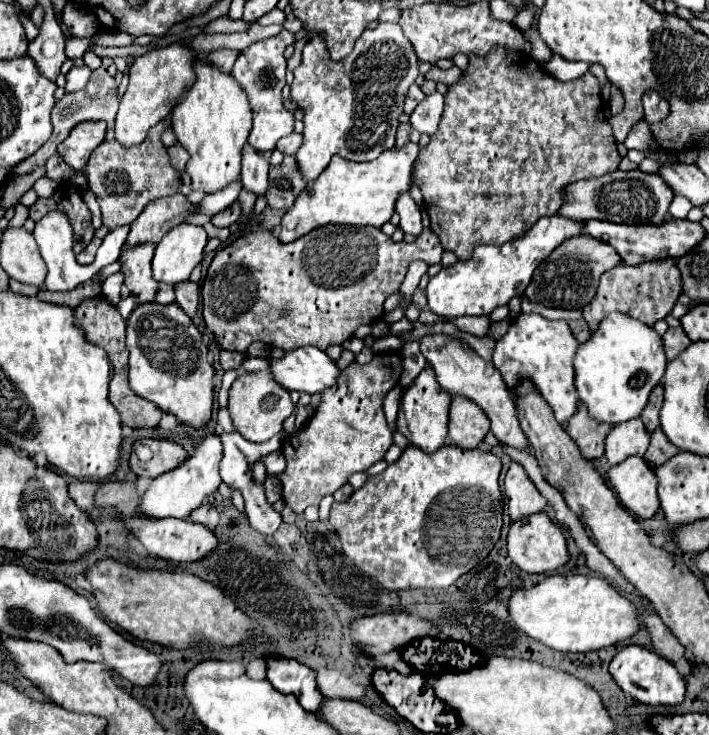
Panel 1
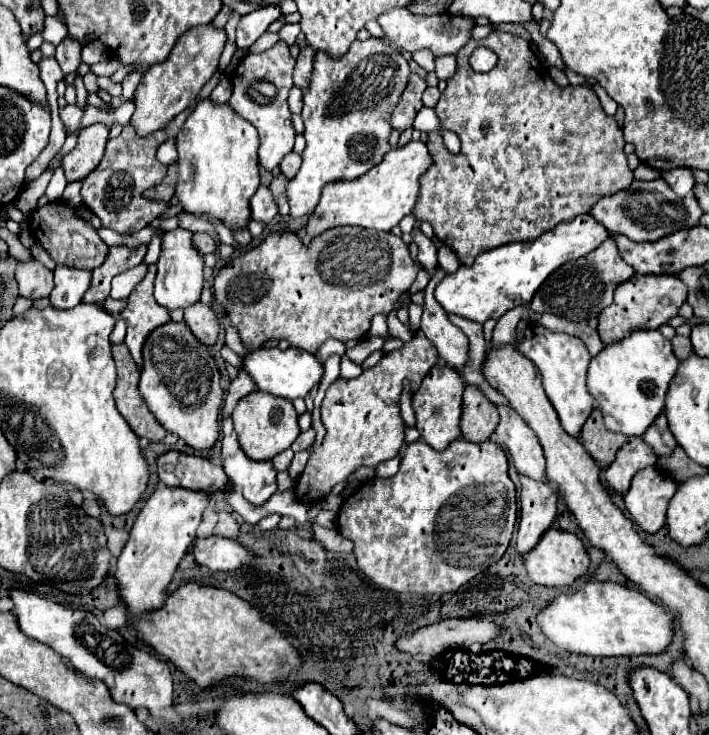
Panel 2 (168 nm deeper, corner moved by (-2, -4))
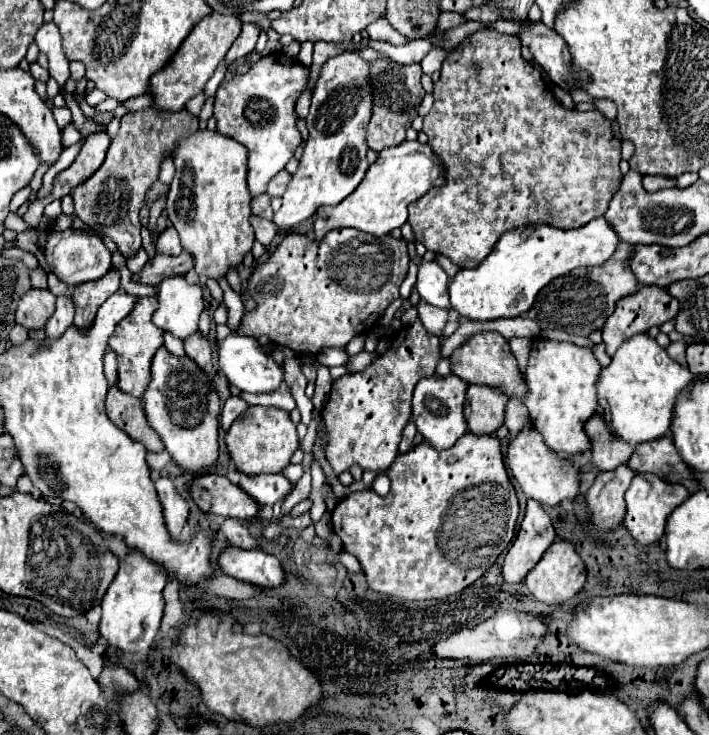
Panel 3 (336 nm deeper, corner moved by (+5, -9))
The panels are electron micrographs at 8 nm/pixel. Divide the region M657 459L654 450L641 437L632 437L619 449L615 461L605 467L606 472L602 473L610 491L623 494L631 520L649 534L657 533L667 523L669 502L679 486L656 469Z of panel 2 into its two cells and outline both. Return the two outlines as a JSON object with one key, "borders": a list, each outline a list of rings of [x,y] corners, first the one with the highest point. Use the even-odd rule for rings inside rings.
{"borders":[[[[632,437],[619,449],[615,461],[605,467],[606,472],[602,475],[610,491],[626,494],[636,473],[646,467],[655,466],[657,459],[654,450],[641,437]]],[[[656,466],[636,473],[624,496],[627,512],[642,531],[655,534],[667,523],[667,509],[679,484],[660,473]]]]}

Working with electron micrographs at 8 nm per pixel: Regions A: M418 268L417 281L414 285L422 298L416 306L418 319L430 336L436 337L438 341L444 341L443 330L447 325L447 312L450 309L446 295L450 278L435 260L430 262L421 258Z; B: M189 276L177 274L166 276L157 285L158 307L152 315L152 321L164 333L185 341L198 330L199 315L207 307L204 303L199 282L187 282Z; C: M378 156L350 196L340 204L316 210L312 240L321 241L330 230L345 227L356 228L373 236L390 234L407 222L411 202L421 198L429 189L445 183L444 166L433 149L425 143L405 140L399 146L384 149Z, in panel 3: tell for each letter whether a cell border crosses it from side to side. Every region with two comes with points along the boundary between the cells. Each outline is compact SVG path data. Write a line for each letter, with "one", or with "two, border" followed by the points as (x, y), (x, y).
A: two, border (421, 299), (434, 305), (447, 309)
B: one
C: one

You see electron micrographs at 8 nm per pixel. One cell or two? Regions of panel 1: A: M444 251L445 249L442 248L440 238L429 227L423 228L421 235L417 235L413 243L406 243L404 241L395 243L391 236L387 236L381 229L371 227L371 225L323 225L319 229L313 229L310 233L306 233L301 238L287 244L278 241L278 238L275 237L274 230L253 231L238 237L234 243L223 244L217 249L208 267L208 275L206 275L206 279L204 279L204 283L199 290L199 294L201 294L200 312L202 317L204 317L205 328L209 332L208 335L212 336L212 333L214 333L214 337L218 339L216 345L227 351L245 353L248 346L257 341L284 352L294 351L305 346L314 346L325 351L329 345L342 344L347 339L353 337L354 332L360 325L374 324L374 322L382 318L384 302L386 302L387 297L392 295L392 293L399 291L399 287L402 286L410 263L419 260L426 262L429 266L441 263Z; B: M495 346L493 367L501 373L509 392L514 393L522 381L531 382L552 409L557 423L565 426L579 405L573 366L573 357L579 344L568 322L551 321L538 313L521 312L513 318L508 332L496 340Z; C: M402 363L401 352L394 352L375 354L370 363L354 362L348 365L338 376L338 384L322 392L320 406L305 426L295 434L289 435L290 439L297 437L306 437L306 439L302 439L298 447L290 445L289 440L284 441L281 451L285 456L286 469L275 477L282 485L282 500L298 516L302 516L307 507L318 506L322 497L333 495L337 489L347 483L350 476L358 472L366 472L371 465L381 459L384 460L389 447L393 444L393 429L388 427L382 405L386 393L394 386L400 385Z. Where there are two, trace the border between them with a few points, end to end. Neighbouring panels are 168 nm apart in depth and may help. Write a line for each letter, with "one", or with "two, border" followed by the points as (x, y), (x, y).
A: one
B: one
C: one

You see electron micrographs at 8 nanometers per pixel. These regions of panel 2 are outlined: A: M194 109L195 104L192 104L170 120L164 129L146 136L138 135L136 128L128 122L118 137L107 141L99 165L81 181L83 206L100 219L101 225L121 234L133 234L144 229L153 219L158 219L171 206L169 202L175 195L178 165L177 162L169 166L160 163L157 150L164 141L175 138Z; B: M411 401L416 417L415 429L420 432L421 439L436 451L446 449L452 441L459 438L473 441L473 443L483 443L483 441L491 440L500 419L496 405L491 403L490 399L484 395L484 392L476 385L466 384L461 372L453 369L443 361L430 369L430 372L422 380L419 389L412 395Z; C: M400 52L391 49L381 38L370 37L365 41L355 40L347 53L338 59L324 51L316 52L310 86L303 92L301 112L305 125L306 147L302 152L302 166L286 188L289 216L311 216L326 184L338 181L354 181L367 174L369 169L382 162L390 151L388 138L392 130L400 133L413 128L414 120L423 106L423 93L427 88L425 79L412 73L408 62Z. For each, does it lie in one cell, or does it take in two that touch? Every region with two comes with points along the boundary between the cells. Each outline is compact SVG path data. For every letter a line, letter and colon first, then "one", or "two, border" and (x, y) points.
A: two, border (167, 166), (163, 178), (155, 185), (149, 187), (143, 195), (152, 201), (168, 203)
B: two, border (466, 384), (462, 392), (459, 421), (461, 437)
C: two, border (411, 72), (388, 120), (393, 129)

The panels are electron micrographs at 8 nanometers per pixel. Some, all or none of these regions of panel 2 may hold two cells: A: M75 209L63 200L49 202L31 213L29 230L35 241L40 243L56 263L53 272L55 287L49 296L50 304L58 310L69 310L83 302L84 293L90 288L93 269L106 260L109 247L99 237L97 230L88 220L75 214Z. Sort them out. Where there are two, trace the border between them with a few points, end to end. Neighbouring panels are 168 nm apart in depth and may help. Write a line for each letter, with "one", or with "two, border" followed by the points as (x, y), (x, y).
A: two, border (56, 266), (61, 264), (85, 268), (90, 271)

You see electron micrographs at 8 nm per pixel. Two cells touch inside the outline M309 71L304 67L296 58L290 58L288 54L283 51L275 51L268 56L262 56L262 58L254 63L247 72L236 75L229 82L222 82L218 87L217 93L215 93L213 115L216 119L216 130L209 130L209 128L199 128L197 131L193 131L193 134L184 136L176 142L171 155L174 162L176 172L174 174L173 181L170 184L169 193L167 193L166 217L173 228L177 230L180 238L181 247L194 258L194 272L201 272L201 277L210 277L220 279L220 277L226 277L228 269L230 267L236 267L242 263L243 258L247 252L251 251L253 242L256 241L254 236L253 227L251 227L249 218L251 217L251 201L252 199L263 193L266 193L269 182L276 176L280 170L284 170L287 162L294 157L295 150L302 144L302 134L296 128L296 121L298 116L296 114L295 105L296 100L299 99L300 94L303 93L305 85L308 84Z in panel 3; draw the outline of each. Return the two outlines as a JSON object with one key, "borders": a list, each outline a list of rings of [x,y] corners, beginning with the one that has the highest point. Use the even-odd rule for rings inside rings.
{"borders":[[[[275,51],[254,63],[247,72],[236,75],[229,82],[222,82],[215,93],[213,115],[216,129],[246,146],[248,151],[248,187],[253,197],[266,193],[269,182],[287,162],[294,157],[295,150],[302,144],[302,134],[296,128],[296,100],[308,84],[309,71],[296,58],[290,58],[283,51]]],[[[199,128],[197,131],[193,131],[193,134],[189,136],[184,136],[176,142],[171,155],[174,162],[176,172],[174,174],[173,181],[170,184],[169,193],[167,193],[166,207],[164,211],[166,212],[166,217],[173,228],[177,230],[178,236],[180,238],[181,247],[189,254],[193,255],[194,258],[194,272],[201,272],[201,277],[210,277],[215,279],[220,279],[220,277],[226,277],[228,269],[230,267],[236,267],[238,264],[242,263],[243,258],[247,252],[251,251],[253,242],[256,241],[254,236],[253,227],[251,227],[249,218],[251,217],[251,201],[254,198],[248,187],[247,171],[248,171],[248,151],[246,146],[239,143],[238,140],[225,136],[221,134],[221,131],[209,130],[209,128]]]]}

